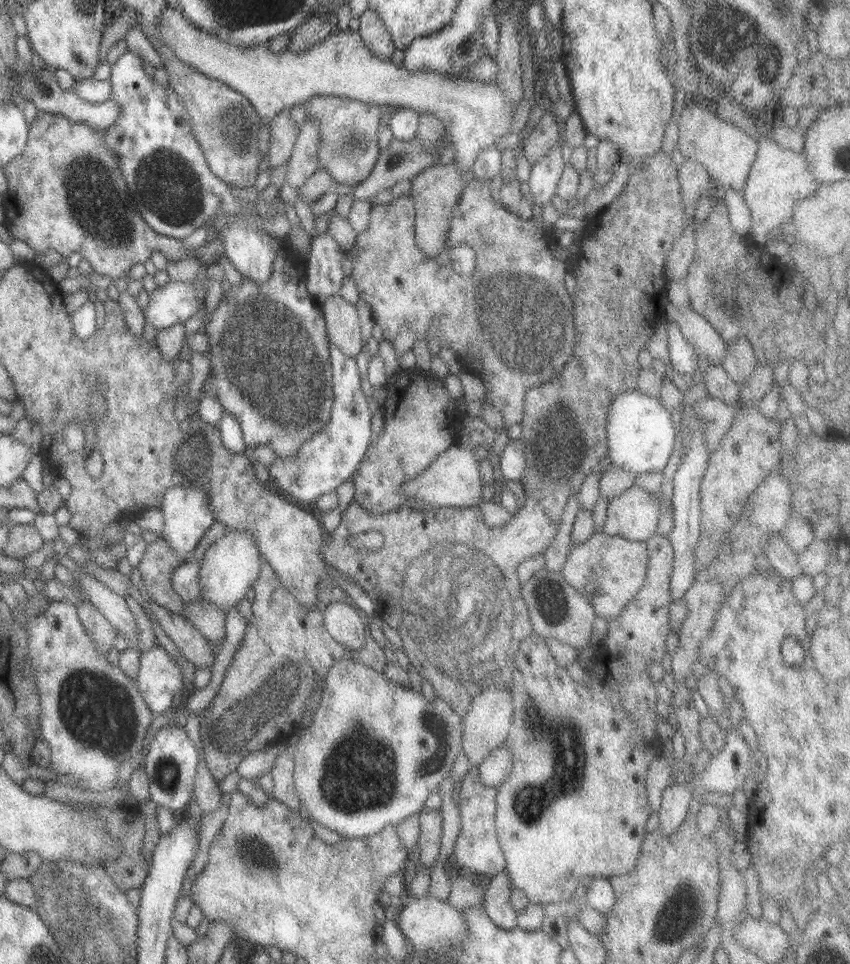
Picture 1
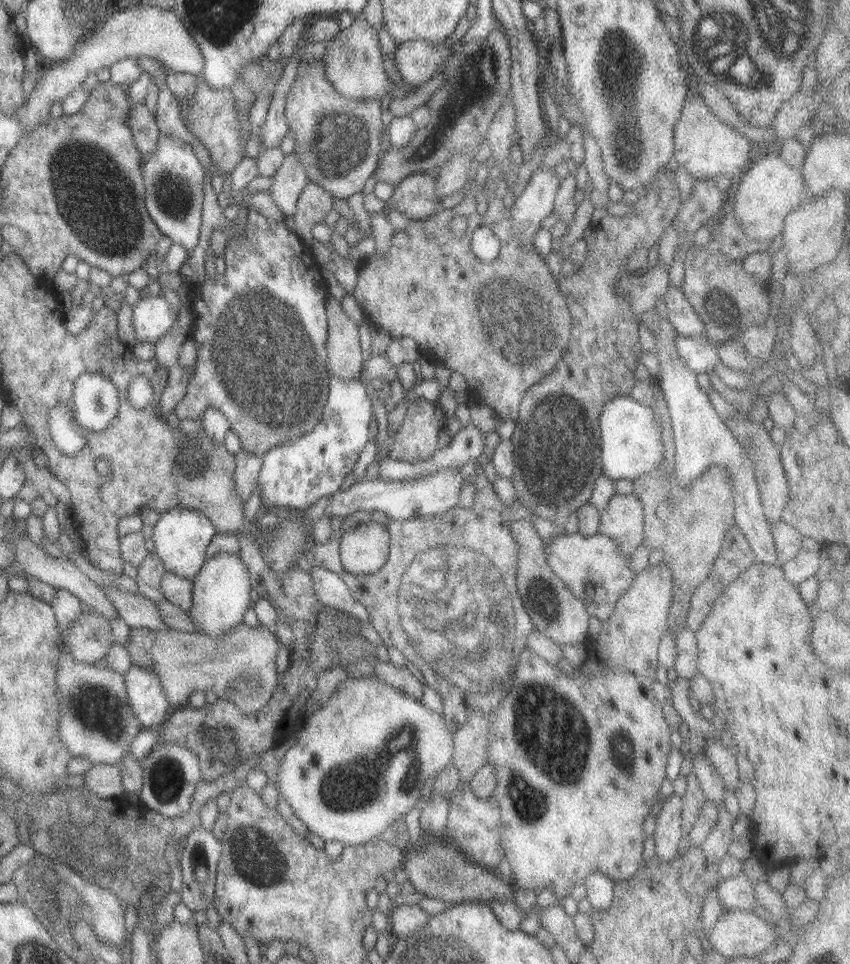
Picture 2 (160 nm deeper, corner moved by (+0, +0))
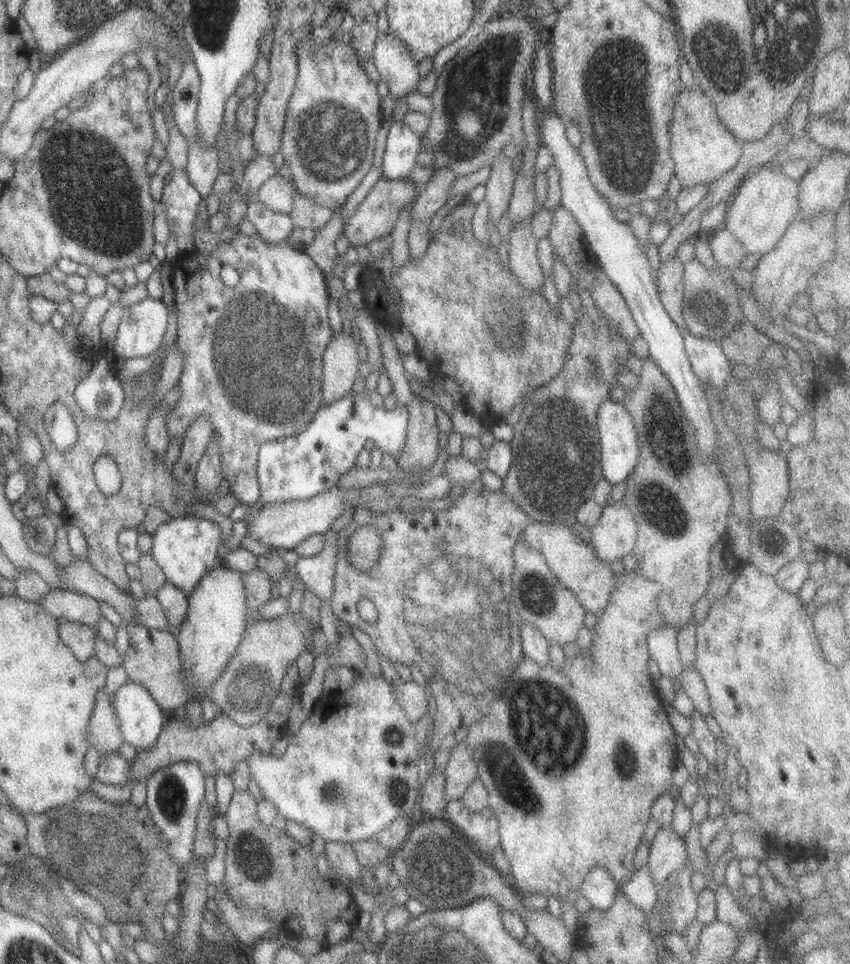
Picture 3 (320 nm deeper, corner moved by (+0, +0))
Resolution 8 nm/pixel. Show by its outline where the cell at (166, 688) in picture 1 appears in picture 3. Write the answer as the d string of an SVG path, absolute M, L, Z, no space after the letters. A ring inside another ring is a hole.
M130 680L113 695L113 713L121 741L143 751L152 746L163 729L163 716L147 690Z

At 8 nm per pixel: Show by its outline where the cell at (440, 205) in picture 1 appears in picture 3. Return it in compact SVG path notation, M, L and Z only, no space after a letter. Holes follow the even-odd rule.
M408 178L401 180L377 179L373 187L367 192L366 197L359 202L355 212L346 219L342 232L349 246L353 249L358 246L366 247L367 243L388 235L404 204L413 201L417 190L418 188L411 184Z

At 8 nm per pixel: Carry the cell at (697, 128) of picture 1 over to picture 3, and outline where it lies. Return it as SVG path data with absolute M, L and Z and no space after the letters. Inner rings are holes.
M695 84L689 89L682 86L675 95L671 111L671 124L669 124L669 134L671 134L669 136L669 156L671 156L673 164L675 164L674 177L680 184L681 189L697 184L708 184L711 180L721 179L719 176L733 168L737 158L739 158L739 154L741 154L741 150L739 150L737 142L733 140L733 136L723 128L723 125L717 119L713 106L710 97Z

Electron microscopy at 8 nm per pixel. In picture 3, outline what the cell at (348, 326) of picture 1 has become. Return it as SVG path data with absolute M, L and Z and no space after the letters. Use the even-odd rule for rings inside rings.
M332 333L322 353L322 404L329 404L351 391L360 366L358 345L349 335Z

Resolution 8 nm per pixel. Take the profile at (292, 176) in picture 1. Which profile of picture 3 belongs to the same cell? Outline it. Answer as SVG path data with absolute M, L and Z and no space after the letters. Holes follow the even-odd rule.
M273 175L257 189L255 200L259 200L271 212L288 215L295 194L292 183L285 181L281 176Z

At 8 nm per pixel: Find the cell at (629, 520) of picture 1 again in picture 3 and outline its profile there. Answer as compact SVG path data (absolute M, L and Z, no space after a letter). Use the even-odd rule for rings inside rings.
M615 501L603 506L596 523L585 533L594 555L605 563L618 563L631 554L636 541L636 528L631 513Z

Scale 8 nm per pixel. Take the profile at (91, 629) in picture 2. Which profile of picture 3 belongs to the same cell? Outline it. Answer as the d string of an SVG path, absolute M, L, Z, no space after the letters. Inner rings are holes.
M58 619L56 631L63 644L70 648L77 660L84 661L92 655L96 636L95 629L79 623Z

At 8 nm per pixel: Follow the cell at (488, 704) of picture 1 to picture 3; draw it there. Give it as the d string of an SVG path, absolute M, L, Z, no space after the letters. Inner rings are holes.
M458 743L449 751L447 764L443 771L445 803L457 800L470 782L476 778L475 762L464 743Z

